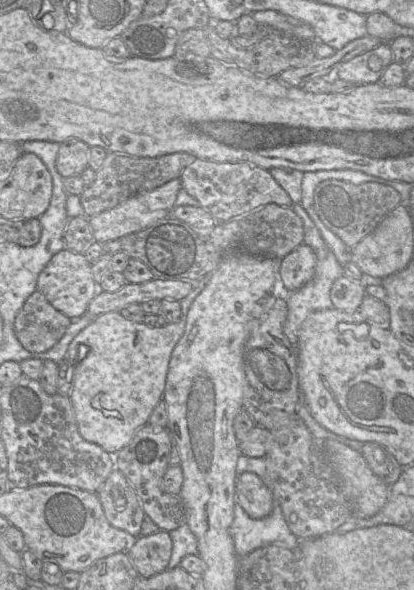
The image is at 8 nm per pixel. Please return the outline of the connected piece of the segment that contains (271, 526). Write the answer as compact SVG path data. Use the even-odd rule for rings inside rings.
M275 499L271 514L263 519L251 518L236 502L234 519L229 533L234 543L236 555L239 558L271 544L294 550L301 542L290 531L281 506Z

